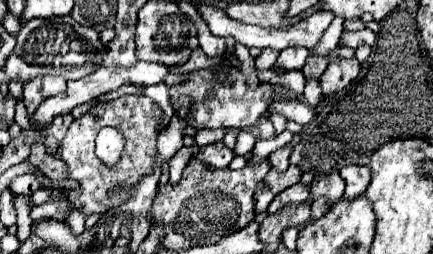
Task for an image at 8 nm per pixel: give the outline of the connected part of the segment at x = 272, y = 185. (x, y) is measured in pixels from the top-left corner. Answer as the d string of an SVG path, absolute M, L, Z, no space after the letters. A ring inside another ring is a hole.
M293 164L285 170L285 172L277 172L275 168L269 170L267 178L255 188L255 212L265 212L267 206L271 204L271 200L283 192L285 188L297 184L301 180L301 168L295 168Z

